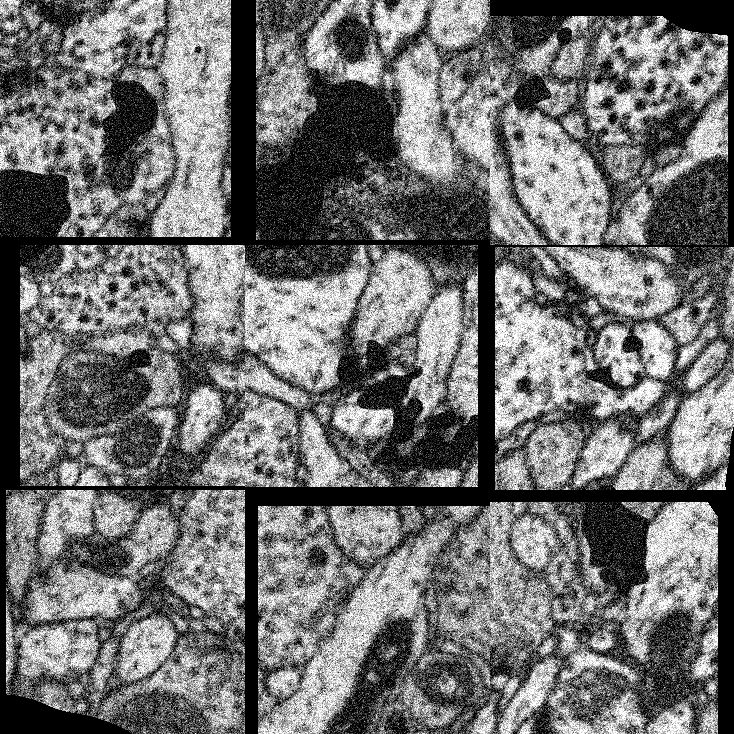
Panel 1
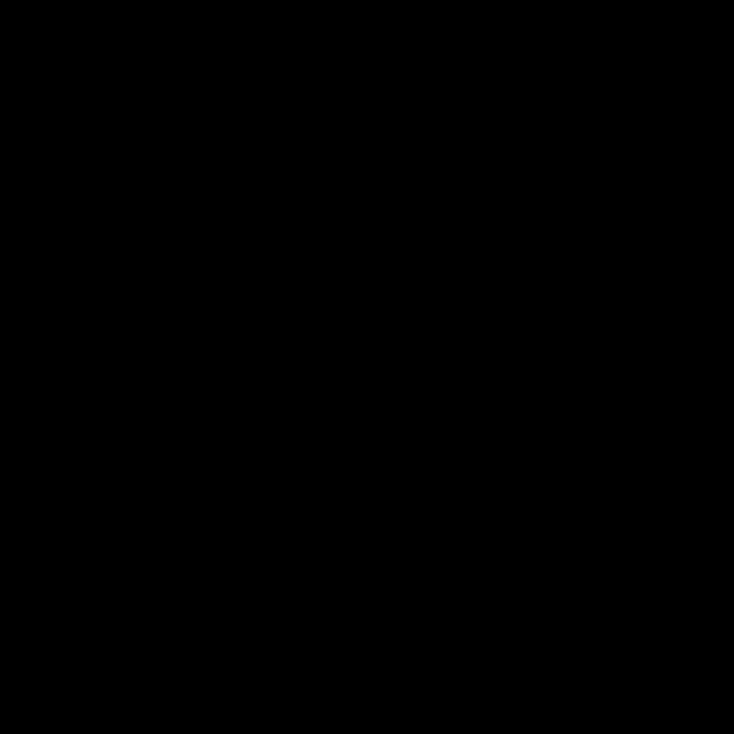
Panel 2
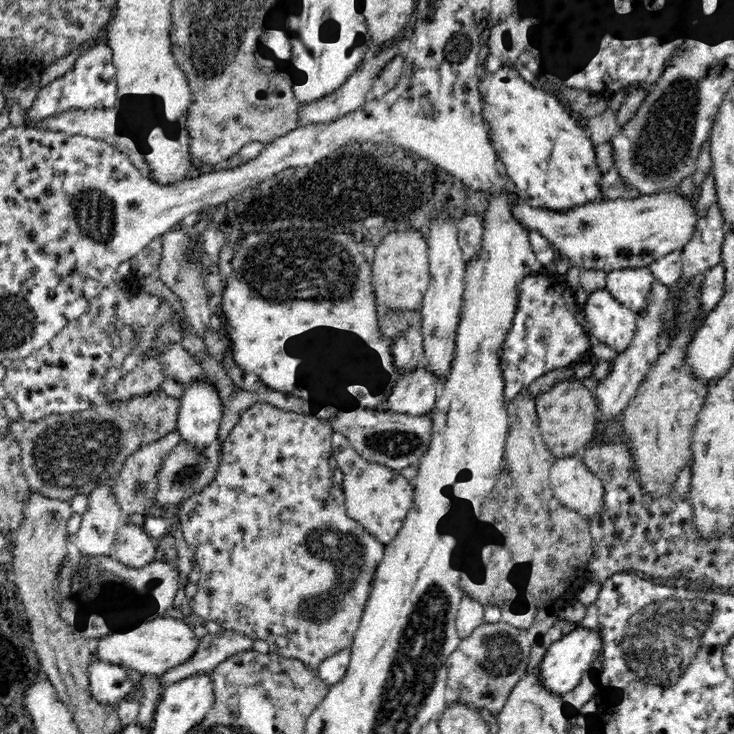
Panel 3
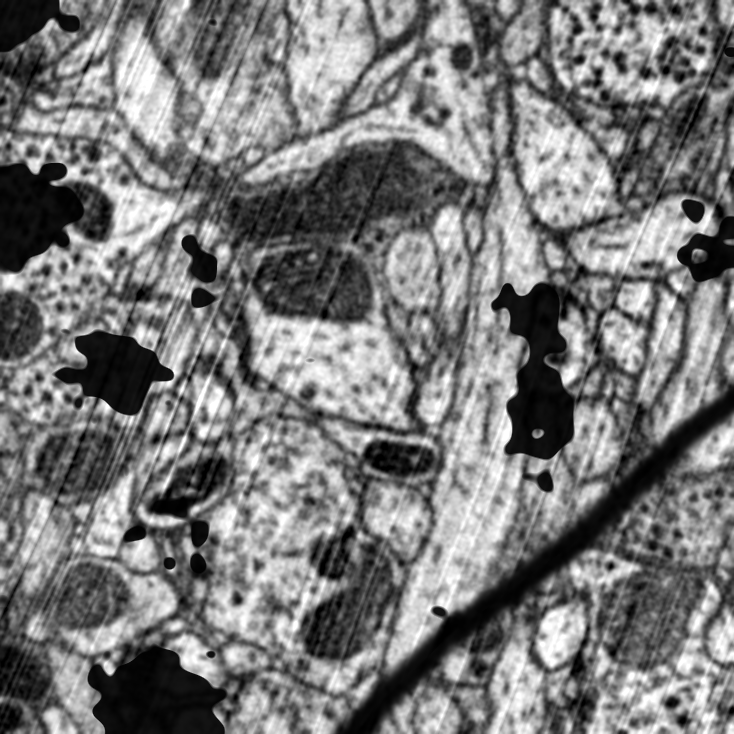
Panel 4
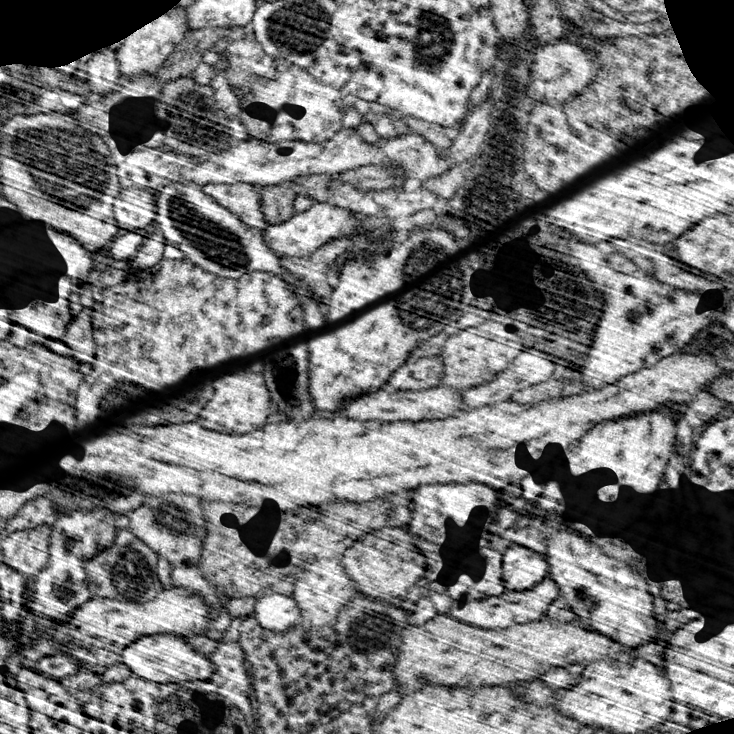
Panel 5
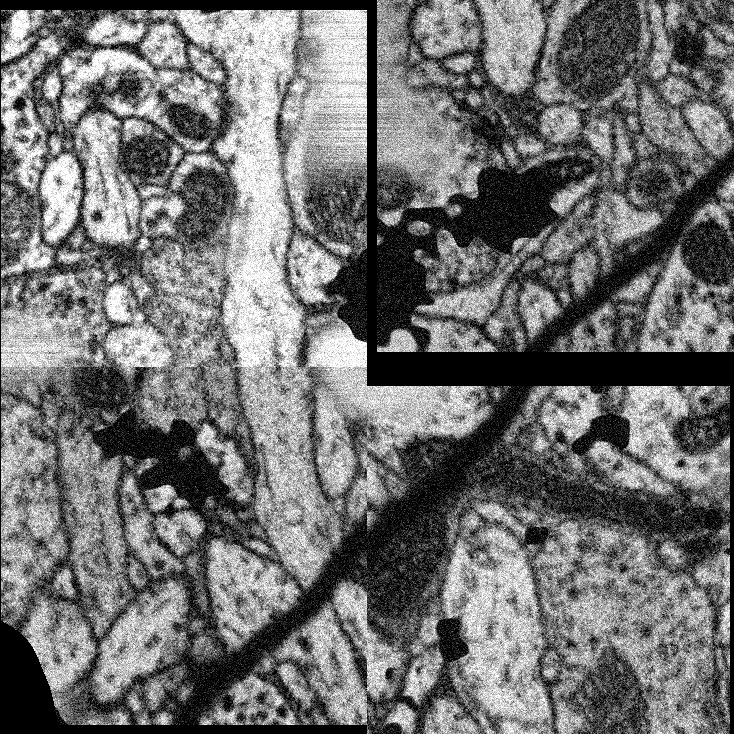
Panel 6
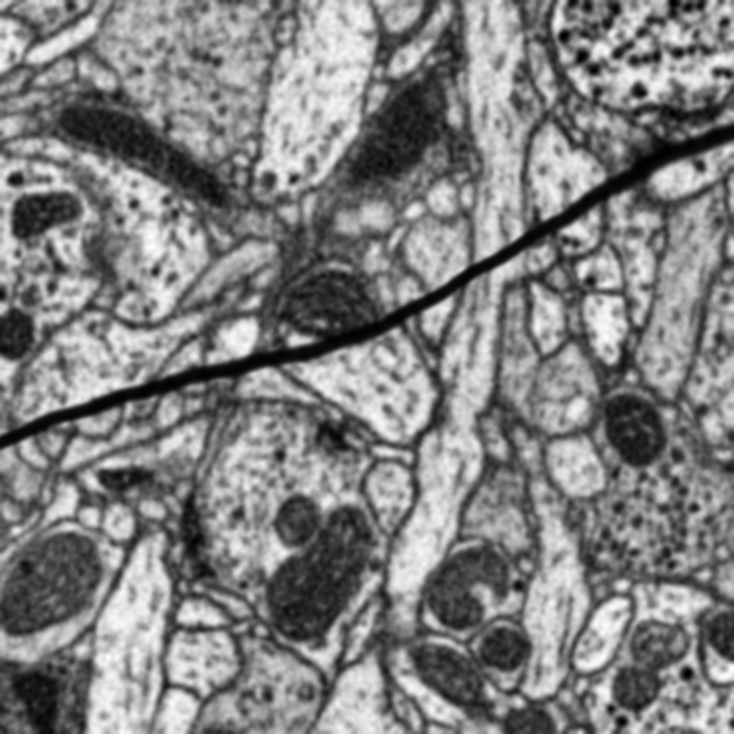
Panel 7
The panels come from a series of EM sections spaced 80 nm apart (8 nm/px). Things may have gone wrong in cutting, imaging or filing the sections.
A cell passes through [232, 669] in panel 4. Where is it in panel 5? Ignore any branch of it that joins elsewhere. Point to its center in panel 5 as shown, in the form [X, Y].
[79, 339]

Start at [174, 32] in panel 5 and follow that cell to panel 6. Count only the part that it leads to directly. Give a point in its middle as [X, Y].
[709, 127]

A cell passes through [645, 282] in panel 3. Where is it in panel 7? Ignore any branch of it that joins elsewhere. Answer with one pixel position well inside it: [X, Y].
[602, 271]

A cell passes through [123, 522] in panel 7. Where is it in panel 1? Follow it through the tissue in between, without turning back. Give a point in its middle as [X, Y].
[115, 516]

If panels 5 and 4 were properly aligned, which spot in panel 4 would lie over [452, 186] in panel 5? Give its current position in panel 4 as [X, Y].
[217, 235]

